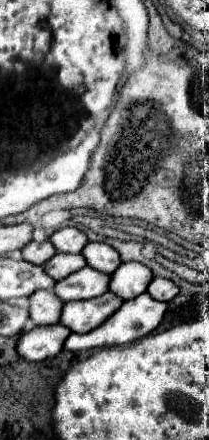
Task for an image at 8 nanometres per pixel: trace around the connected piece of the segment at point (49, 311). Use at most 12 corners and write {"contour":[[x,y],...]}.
{"contour":[[50,289],[30,295],[30,319],[56,325],[62,301]]}

